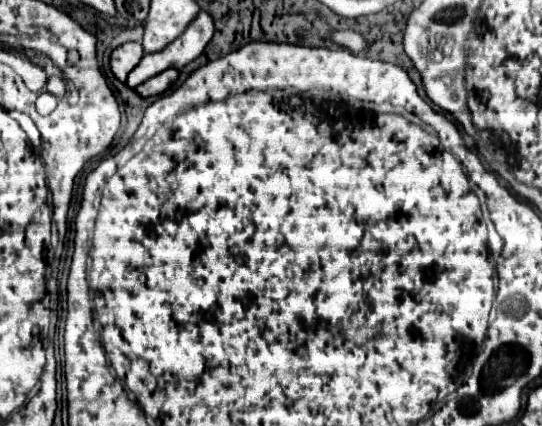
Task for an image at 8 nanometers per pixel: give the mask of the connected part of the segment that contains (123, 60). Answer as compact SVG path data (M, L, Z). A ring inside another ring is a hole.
M126 42L126 44L118 46L118 48L114 48L114 52L110 56L110 68L112 68L114 76L120 82L126 82L128 72L140 62L142 54L144 54L142 46L134 44L134 42Z

